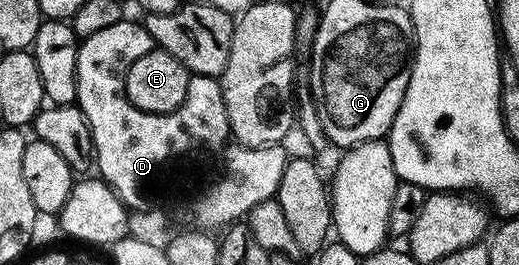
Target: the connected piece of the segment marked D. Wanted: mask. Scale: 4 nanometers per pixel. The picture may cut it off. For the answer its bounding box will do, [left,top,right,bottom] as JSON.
[77,19,231,213]

